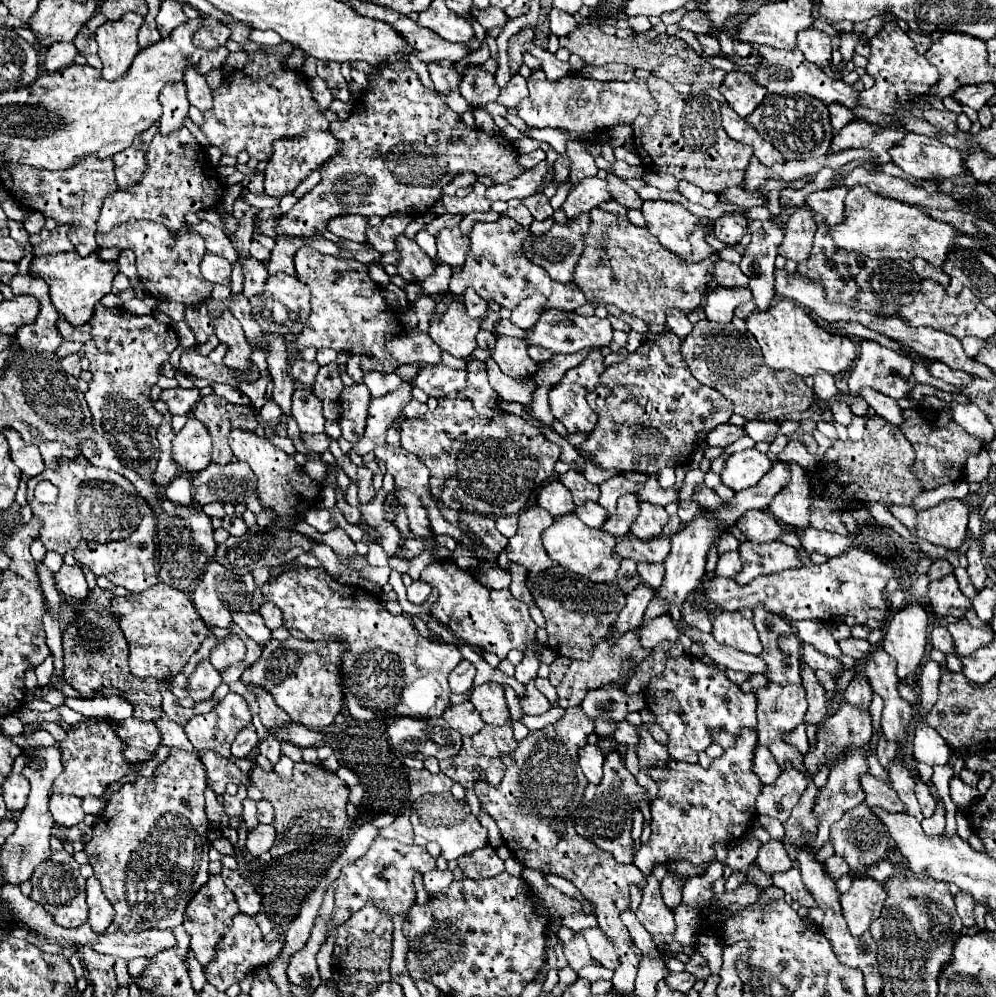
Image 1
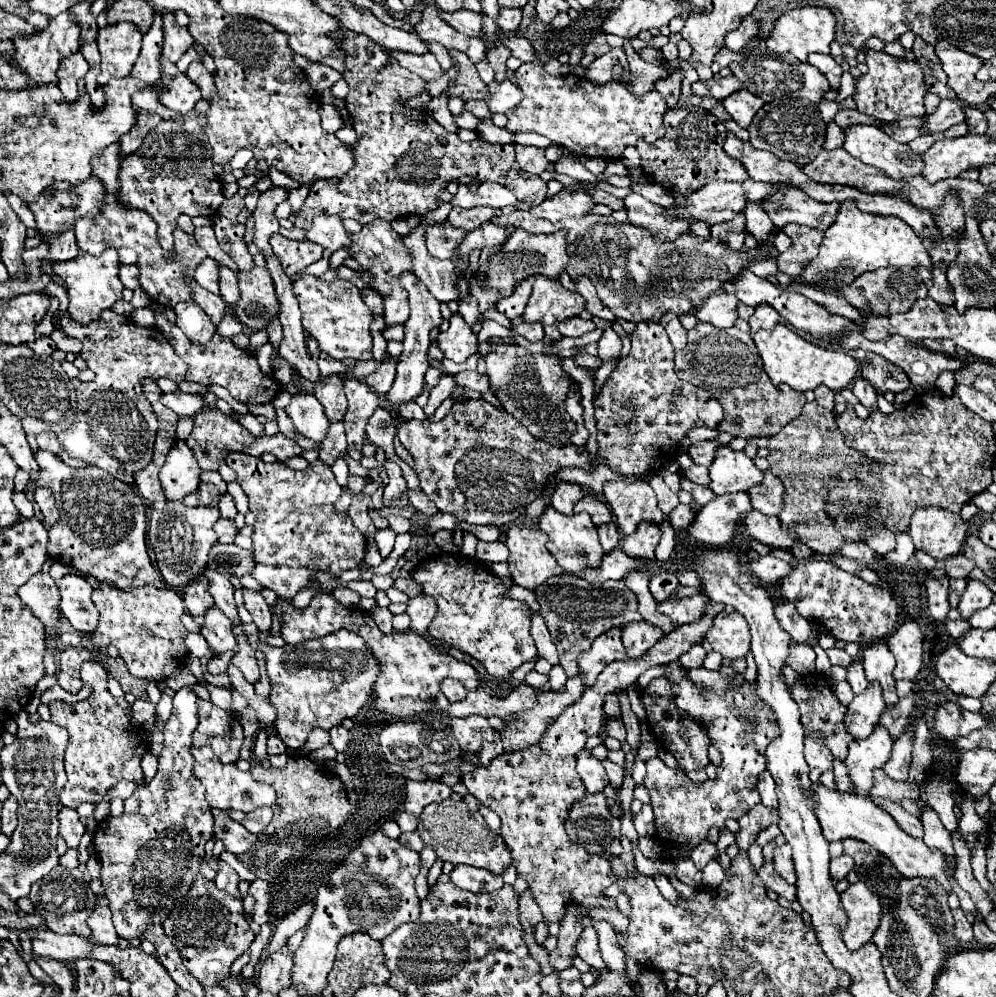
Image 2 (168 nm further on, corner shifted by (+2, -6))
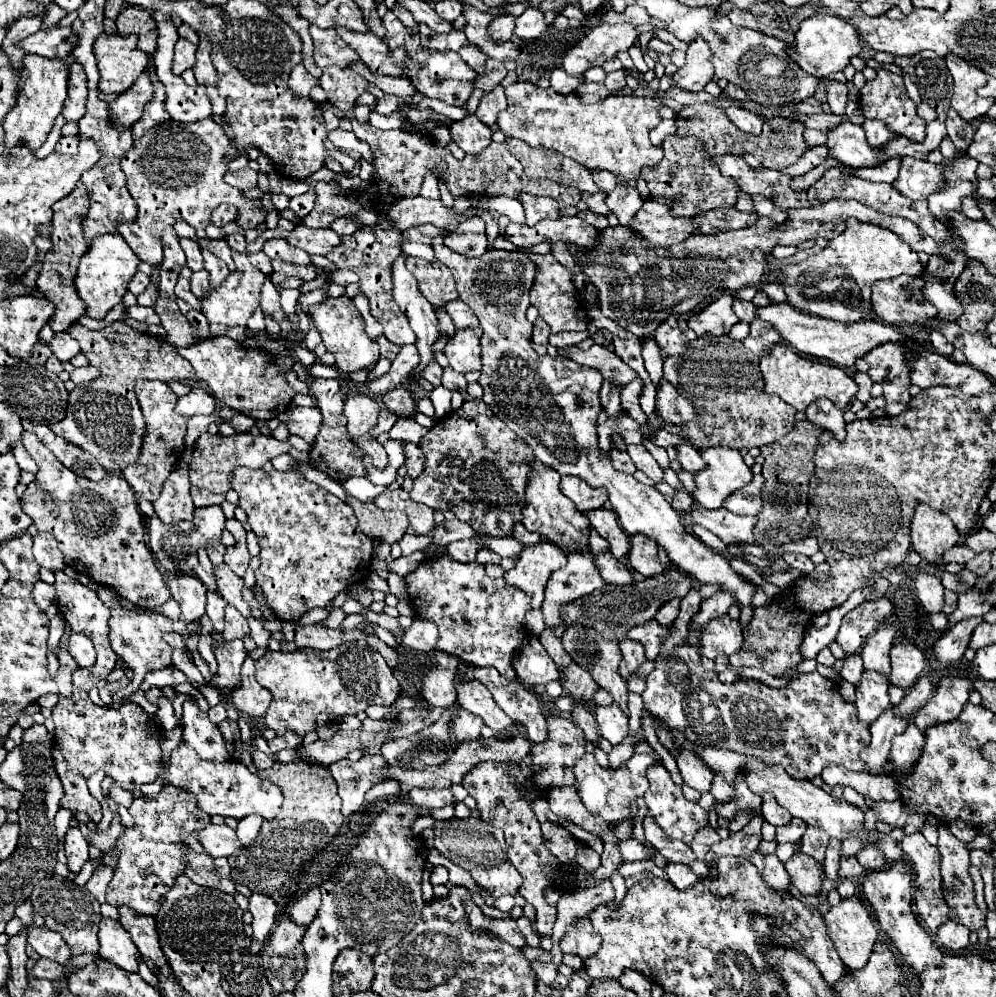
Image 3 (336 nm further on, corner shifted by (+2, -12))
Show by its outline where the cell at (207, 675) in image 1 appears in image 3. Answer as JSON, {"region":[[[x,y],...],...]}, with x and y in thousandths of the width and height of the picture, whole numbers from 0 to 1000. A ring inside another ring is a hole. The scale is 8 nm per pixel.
{"region":[[[164,787],[164,791],[154,799],[134,801],[130,815],[134,817],[136,827],[126,829],[115,844],[119,862],[113,882],[107,888],[107,906],[117,910],[126,908],[140,918],[158,918],[168,894],[176,886],[178,878],[184,878],[188,870],[186,858],[190,848],[186,846],[186,840],[194,838],[198,842],[200,836],[212,825],[212,819],[200,813],[196,797],[174,787]]]}

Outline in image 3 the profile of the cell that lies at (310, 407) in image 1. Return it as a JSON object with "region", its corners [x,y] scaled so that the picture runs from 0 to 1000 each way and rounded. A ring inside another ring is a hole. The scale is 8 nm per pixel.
{"region":[[[294,408],[288,422],[292,434],[304,438],[310,446],[316,444],[316,438],[322,430],[322,412],[320,408]]]}

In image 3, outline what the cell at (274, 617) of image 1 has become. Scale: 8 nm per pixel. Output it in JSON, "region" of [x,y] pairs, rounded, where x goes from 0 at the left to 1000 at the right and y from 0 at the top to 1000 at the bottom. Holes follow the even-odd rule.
{"region":[[[228,567],[224,569],[216,569],[216,577],[218,577],[218,589],[220,589],[220,595],[222,599],[228,603],[228,605],[234,605],[244,619],[252,621],[252,609],[250,605],[244,601],[244,581],[238,579]]]}

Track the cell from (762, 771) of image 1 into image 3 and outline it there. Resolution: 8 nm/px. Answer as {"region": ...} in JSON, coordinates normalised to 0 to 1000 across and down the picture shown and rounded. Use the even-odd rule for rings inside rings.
{"region":[[[766,795],[766,809],[764,809],[764,817],[768,823],[772,823],[774,827],[788,827],[794,823],[794,815],[786,809],[782,809],[782,805],[778,805],[778,799],[774,799],[772,795]]]}

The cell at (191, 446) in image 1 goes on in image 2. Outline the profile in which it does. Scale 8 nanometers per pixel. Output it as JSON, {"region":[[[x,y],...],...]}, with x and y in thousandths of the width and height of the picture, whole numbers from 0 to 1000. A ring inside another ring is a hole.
{"region":[[[178,440],[160,472],[160,482],[168,503],[184,503],[188,496],[196,494],[200,486],[200,474],[202,470],[192,450],[186,446],[186,442]]]}

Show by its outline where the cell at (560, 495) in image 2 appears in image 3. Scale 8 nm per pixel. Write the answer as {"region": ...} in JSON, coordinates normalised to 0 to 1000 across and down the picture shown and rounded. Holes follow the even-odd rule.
{"region":[[[575,476],[563,478],[563,492],[567,498],[571,498],[577,505],[579,513],[583,513],[583,515],[589,515],[593,511],[601,511],[609,503],[609,492],[595,490],[585,480],[575,478]]]}

